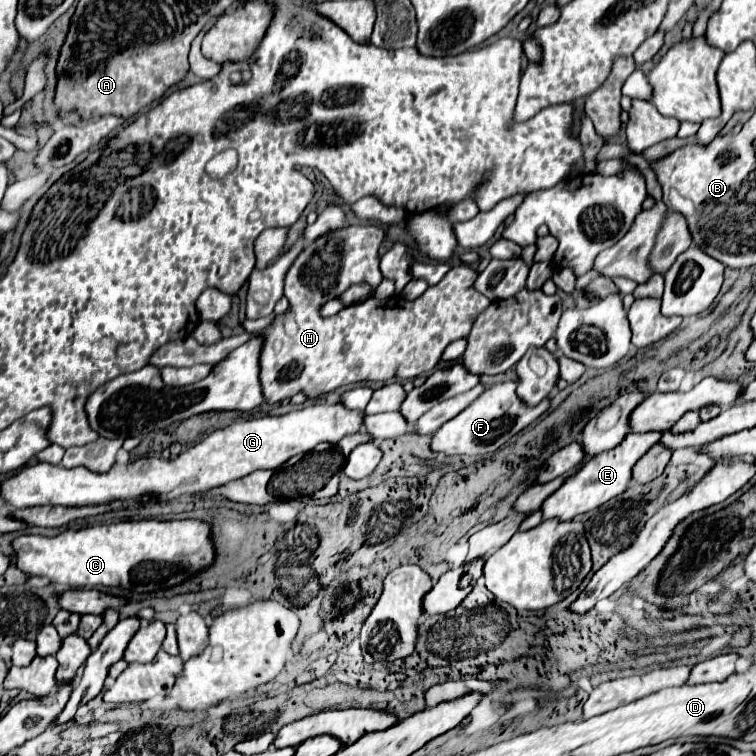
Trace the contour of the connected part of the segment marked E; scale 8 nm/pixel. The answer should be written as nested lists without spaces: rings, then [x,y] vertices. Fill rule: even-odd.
[[[631,432],[617,448],[607,450],[605,454],[597,454],[597,456],[585,460],[583,466],[581,466],[581,470],[573,478],[565,480],[563,486],[543,502],[543,506],[541,506],[543,520],[559,518],[559,520],[567,522],[567,520],[573,520],[579,514],[585,514],[589,510],[595,510],[595,508],[603,506],[611,498],[623,494],[627,490],[627,486],[629,486],[631,470],[633,470],[635,462],[651,446],[655,446],[659,440],[661,440],[661,432],[645,432],[645,434]]]

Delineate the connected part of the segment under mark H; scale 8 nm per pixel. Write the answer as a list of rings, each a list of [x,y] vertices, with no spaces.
[[[375,225],[345,226],[341,230],[325,234],[323,238],[317,238],[317,242],[305,246],[305,250],[297,256],[297,260],[293,262],[293,266],[285,276],[285,297],[289,300],[289,310],[277,316],[265,330],[257,334],[263,338],[261,384],[263,384],[263,396],[269,404],[277,404],[299,392],[305,392],[309,398],[319,398],[339,386],[355,382],[413,380],[415,376],[433,370],[443,350],[451,342],[465,338],[465,334],[469,334],[473,326],[475,316],[481,314],[491,304],[483,294],[473,290],[477,272],[461,264],[451,268],[449,274],[437,286],[427,288],[413,302],[403,300],[401,296],[393,300],[389,298],[389,302],[377,302],[375,298],[369,298],[369,302],[357,302],[353,306],[347,306],[337,316],[321,318],[319,314],[321,306],[331,298],[339,298],[355,282],[365,282],[371,288],[375,288],[383,280],[379,270],[379,246],[384,237],[384,231]]]

